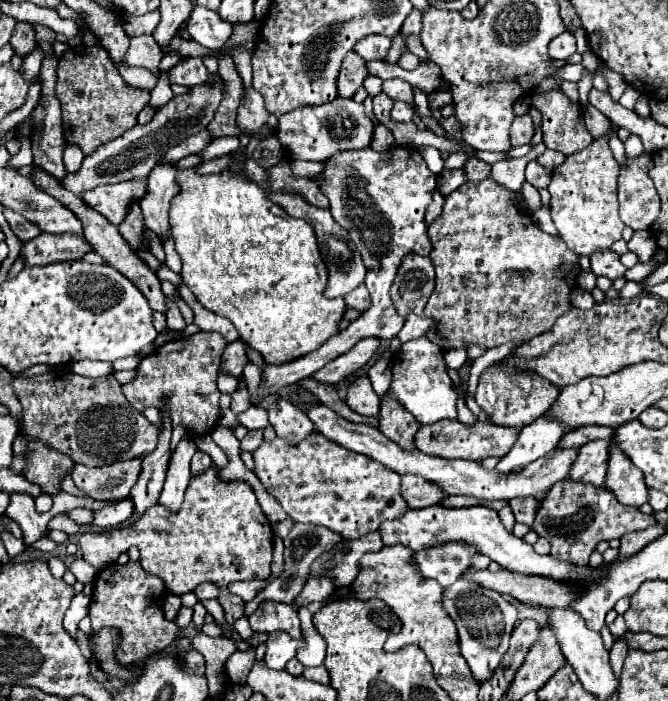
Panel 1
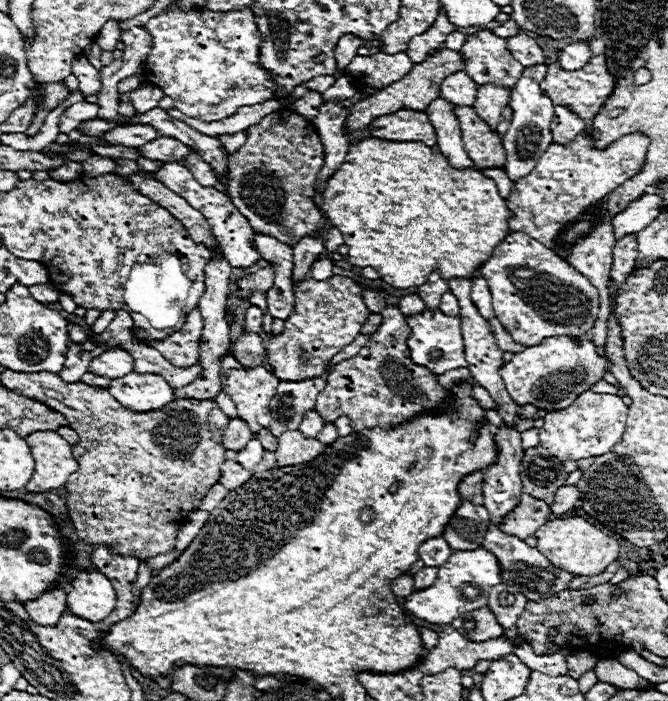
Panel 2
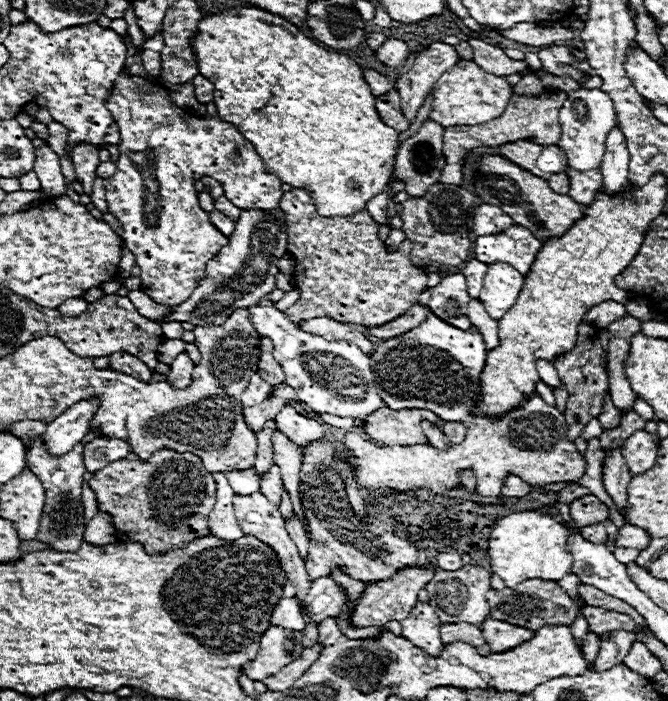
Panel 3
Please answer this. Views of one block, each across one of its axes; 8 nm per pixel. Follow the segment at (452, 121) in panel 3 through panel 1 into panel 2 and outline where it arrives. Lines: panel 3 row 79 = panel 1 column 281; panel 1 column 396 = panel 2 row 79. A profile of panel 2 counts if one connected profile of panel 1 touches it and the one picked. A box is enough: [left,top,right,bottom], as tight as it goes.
[460,30,524,88]

